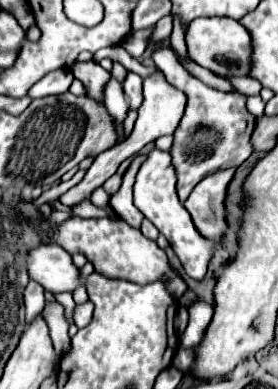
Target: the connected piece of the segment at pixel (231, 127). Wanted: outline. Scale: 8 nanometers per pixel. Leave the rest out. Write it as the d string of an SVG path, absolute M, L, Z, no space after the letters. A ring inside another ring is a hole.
M157 47L151 57L155 65L165 73L167 81L187 95L185 115L173 133L173 145L169 151L173 157L175 173L177 173L177 193L179 193L179 199L185 201L189 193L193 191L193 187L203 177L221 169L237 167L253 153L251 133L253 133L255 117L251 117L245 107L247 103L245 95L237 91L219 91L205 85L203 81L199 81L197 77L189 75L183 69L183 65L177 61L171 49ZM249 121L251 121L251 129L247 129Z

